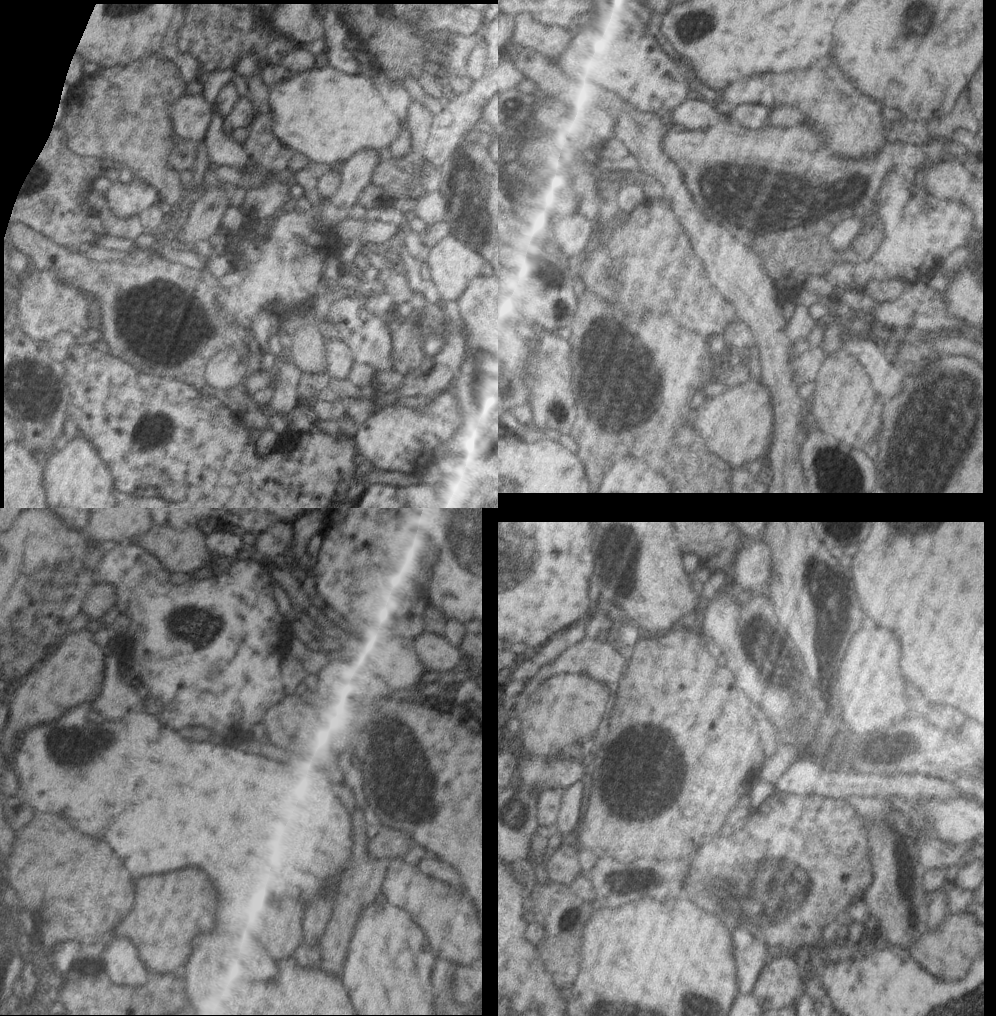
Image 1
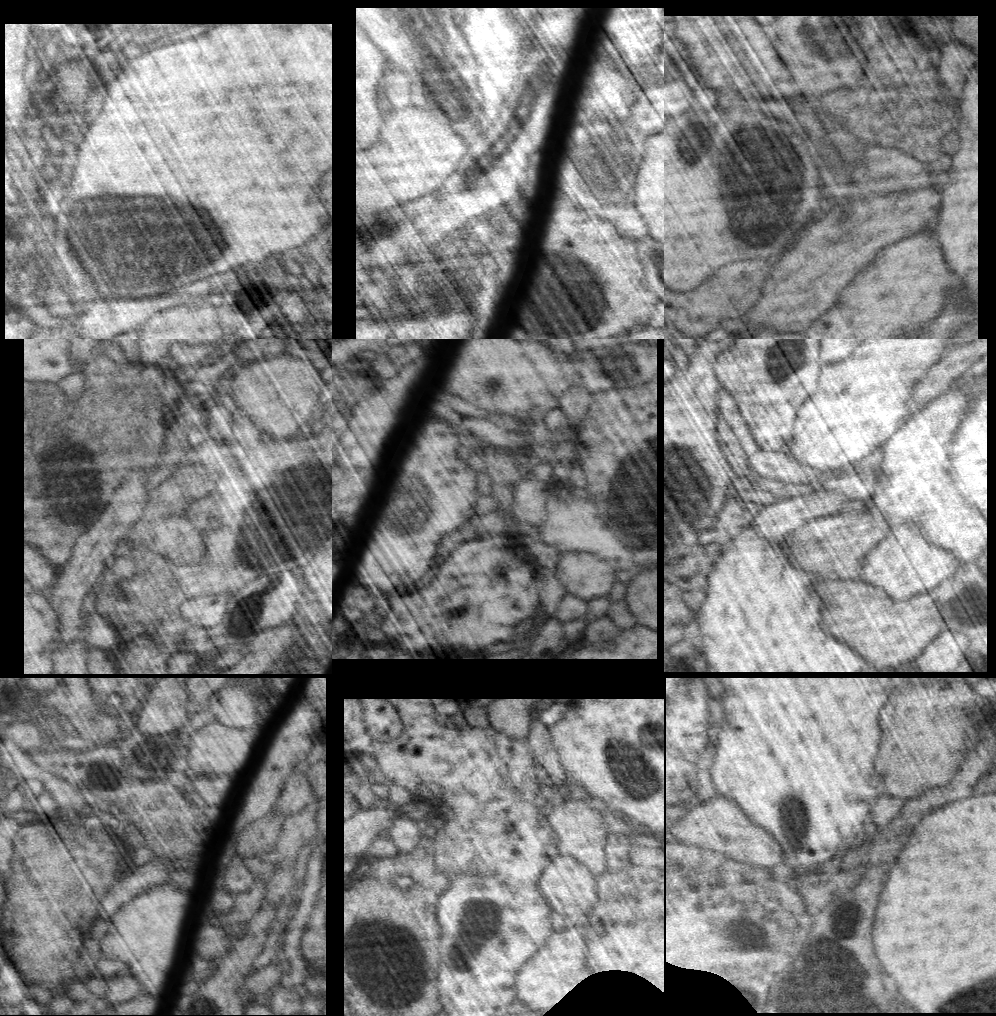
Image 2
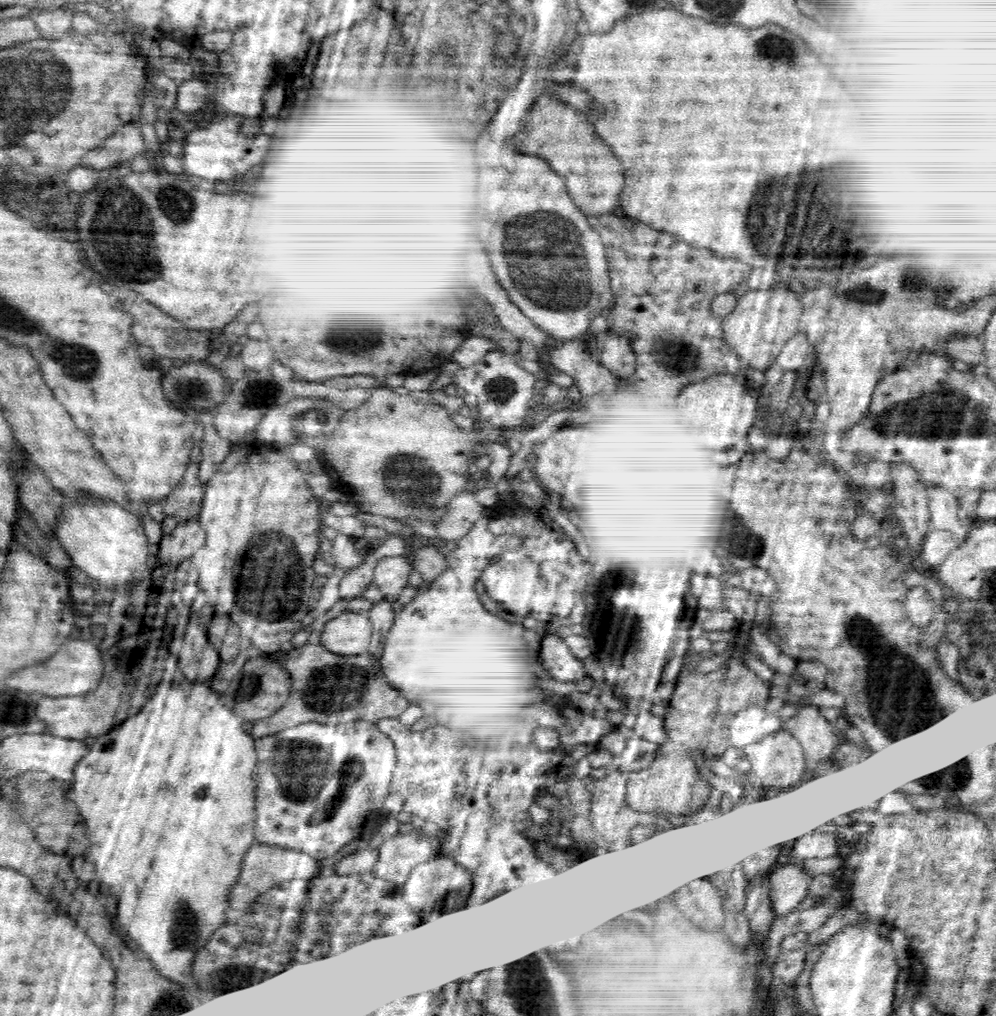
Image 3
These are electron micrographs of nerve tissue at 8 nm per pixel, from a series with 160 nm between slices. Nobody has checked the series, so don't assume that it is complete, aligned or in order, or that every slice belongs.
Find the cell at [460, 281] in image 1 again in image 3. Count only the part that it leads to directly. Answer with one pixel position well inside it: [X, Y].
[777, 762]

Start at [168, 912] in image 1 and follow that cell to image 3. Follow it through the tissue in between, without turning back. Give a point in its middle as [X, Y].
[135, 665]

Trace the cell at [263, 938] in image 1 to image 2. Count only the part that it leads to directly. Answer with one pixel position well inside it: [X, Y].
[834, 546]

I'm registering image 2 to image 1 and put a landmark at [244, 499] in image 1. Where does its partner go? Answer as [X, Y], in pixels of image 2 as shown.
[505, 801]

